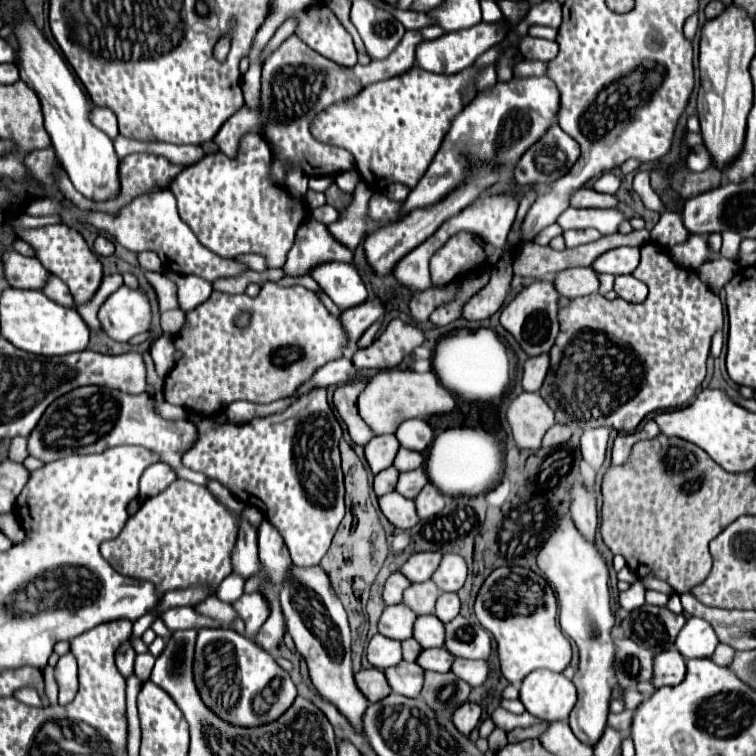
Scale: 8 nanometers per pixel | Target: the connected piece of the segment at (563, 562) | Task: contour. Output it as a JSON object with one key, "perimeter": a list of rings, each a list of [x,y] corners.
{"perimeter":[[[561,516],[555,520],[549,538],[537,554],[537,566],[541,568],[543,578],[555,592],[561,630],[569,638],[573,638],[579,648],[579,670],[573,676],[573,684],[577,688],[577,704],[571,710],[569,724],[575,734],[587,736],[589,744],[593,746],[605,730],[611,686],[617,684],[613,674],[615,644],[609,634],[615,624],[609,606],[609,570],[597,546],[583,538],[583,534],[577,530],[569,516]]]}

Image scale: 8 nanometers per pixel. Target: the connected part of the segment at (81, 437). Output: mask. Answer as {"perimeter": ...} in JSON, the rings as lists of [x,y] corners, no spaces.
{"perimeter":[[[81,386],[49,404],[35,430],[29,434],[27,450],[29,456],[41,462],[53,462],[67,454],[99,454],[113,446],[137,444],[161,454],[161,460],[175,470],[181,454],[189,450],[195,440],[195,426],[189,420],[163,420],[153,410],[153,396],[147,392],[139,396],[127,396],[111,388]]]}

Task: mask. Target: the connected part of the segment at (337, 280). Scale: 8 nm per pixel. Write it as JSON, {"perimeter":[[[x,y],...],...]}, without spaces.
{"perimeter":[[[323,264],[313,268],[311,278],[325,290],[339,310],[353,308],[367,300],[367,288],[353,264]]]}

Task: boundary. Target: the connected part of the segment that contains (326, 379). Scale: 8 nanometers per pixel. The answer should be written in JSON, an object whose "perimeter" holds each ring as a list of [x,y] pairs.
{"perimeter":[[[339,358],[333,362],[327,362],[323,368],[317,370],[317,374],[313,376],[313,384],[317,386],[339,386],[339,384],[347,384],[351,380],[357,378],[357,368],[353,366],[353,362],[349,358]]]}

